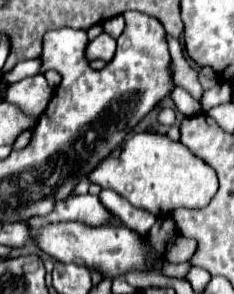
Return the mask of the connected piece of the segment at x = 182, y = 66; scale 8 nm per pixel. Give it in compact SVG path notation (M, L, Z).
M165 35L167 39L167 45L169 45L169 53L171 53L171 59L173 59L173 83L183 87L191 97L199 99L203 89L197 81L197 71L193 67L189 67L189 63L185 61L183 57L183 47L177 39L173 39L171 35Z

